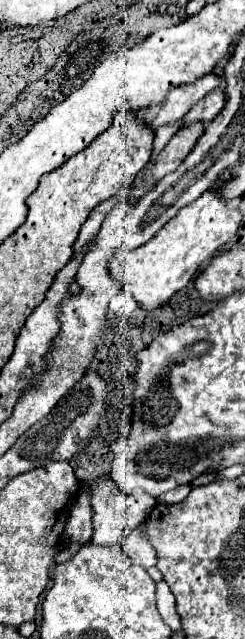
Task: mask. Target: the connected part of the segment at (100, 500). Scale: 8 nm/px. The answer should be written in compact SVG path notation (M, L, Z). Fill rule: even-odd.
M100 476L92 486L90 486L90 506L94 510L92 516L92 524L94 524L94 536L92 542L100 544L100 546L112 546L112 544L120 544L120 538L132 530L132 526L138 526L140 522L144 522L150 514L150 510L156 506L156 500L146 494L144 490L134 490L130 494L122 492L120 486L108 478L108 476Z

